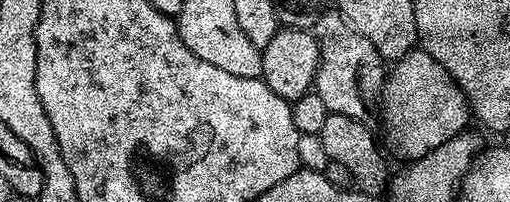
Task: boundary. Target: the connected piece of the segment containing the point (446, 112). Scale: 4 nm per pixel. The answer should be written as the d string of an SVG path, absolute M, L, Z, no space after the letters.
M415 48L389 67L380 95L381 118L391 148L402 160L413 160L430 154L467 129L466 121L471 121L472 111L464 92L447 70L429 52Z

